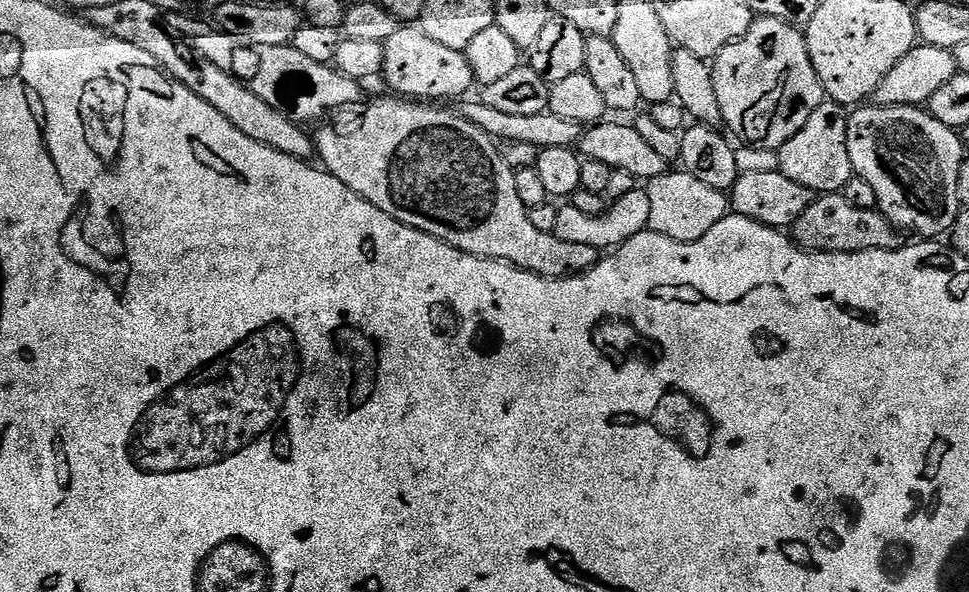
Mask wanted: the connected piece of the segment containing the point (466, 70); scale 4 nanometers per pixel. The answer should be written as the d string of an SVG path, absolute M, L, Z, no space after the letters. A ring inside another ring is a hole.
M401 26L394 38L387 40L384 45L384 71L382 80L393 88L395 95L400 98L411 98L416 102L452 102L455 96L464 96L476 84L476 75L470 66L467 55L458 50L450 50L450 46L441 46L428 37L419 26Z

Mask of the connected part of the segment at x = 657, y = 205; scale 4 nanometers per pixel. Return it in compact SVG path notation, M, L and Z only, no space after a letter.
M669 170L663 176L647 181L646 191L650 198L648 228L678 242L702 238L706 230L714 230L716 223L730 212L730 200L725 193L714 190L714 186L705 186L683 170Z

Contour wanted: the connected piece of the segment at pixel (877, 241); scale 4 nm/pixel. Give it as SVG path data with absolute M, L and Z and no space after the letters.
M838 192L817 195L802 218L792 224L790 235L798 247L808 252L892 252L902 244L901 233L879 210L858 210L858 206L850 206L850 202L846 202L844 195Z

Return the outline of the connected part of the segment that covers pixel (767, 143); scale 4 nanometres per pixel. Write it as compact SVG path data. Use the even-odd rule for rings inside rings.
M762 16L753 19L750 30L742 39L726 45L711 65L718 106L722 106L723 127L737 141L745 140L752 148L780 149L786 141L794 138L794 134L798 134L798 130L802 130L802 126L806 126L806 118L826 103L824 87L822 82L818 82L818 74L814 74L803 31L797 25L787 24L778 18Z

